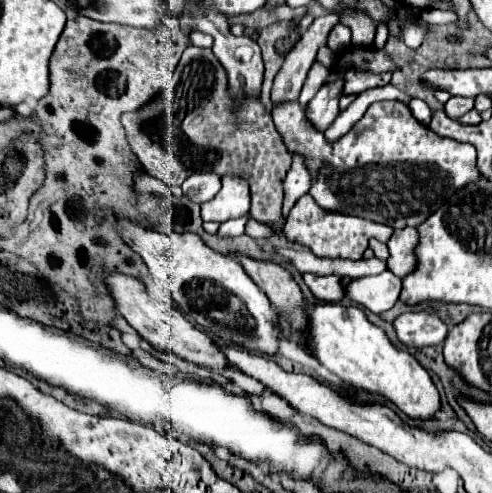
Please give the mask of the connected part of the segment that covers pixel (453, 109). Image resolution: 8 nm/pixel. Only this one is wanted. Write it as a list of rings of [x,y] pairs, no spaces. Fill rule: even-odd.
[[[452,96],[446,104],[444,104],[444,112],[450,116],[450,118],[460,118],[462,114],[466,114],[468,110],[472,110],[474,106],[474,100],[472,98],[462,98],[462,96]]]

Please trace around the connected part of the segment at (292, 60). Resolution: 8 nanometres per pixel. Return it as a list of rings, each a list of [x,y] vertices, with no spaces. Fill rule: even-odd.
[[[326,14],[326,16],[316,18],[312,26],[306,32],[302,32],[300,40],[284,56],[284,64],[274,78],[272,94],[270,94],[272,104],[284,104],[284,102],[298,100],[298,94],[304,86],[308,70],[316,60],[316,50],[322,44],[326,44],[326,36],[334,24],[338,24],[338,16]]]

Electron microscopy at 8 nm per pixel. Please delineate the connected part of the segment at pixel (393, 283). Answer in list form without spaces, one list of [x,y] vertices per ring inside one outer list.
[[[386,270],[382,274],[356,278],[350,284],[346,284],[346,298],[350,298],[352,302],[364,306],[374,314],[380,314],[396,304],[400,288],[402,282],[398,280],[398,276]]]

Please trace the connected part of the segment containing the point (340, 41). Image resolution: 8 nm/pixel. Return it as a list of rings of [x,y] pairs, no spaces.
[[[338,24],[338,28],[334,28],[334,32],[330,32],[330,40],[328,40],[328,48],[332,52],[338,52],[340,48],[350,44],[350,28]]]

